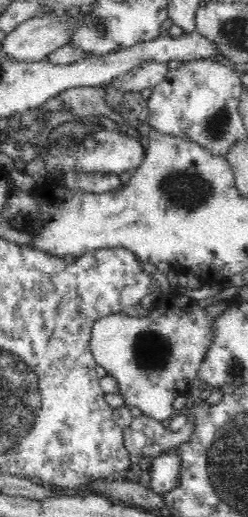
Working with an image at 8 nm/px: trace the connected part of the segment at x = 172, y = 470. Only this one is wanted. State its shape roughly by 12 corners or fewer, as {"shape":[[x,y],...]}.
{"shape":[[177,447],[153,459],[146,483],[160,495],[180,482]]}

